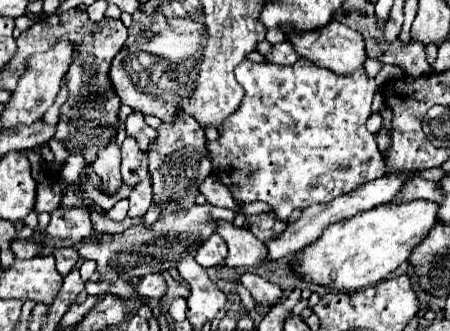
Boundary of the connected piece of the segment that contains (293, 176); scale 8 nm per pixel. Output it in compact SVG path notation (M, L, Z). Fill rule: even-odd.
M306 58L294 66L274 66L270 62L256 64L246 60L236 68L236 80L246 92L242 106L220 128L220 138L208 142L208 154L214 162L212 174L232 190L236 200L262 200L286 222L294 210L326 204L354 190L358 184L386 174L376 138L366 130L372 96L378 86L374 78L366 76L364 68L350 76L338 76L326 68L318 68Z

